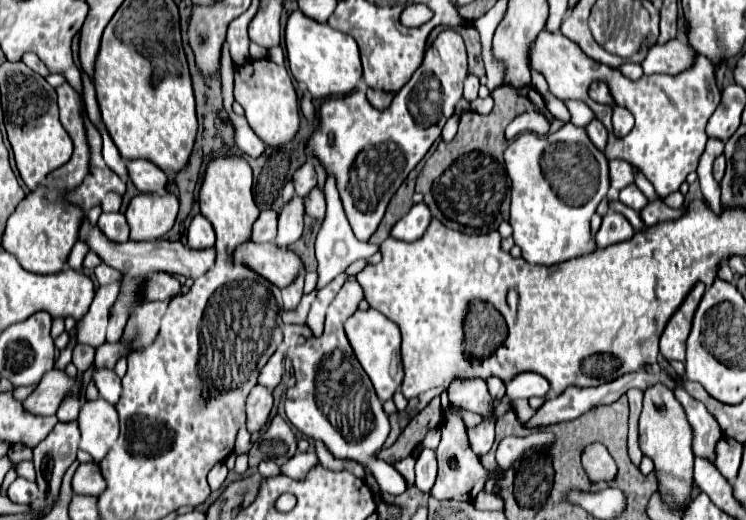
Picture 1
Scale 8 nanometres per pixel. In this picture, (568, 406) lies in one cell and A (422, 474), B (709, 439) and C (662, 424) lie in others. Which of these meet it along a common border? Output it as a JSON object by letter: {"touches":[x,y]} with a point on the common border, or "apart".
{"A":"apart","B":{"touches":[673,380]},"C":{"touches":[658,384]}}

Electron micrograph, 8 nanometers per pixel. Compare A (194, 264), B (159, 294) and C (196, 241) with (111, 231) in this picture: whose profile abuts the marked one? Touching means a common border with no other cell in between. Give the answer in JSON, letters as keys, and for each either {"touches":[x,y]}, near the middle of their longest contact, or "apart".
{"A":{"touches":[108,237]},"B":"apart","C":"apart"}

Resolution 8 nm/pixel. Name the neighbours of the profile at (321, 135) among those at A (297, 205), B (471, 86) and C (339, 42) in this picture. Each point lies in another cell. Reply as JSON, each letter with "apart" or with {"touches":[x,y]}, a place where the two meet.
{"A":"apart","B":{"touches":[463,84]},"C":{"touches":[337,96]}}

